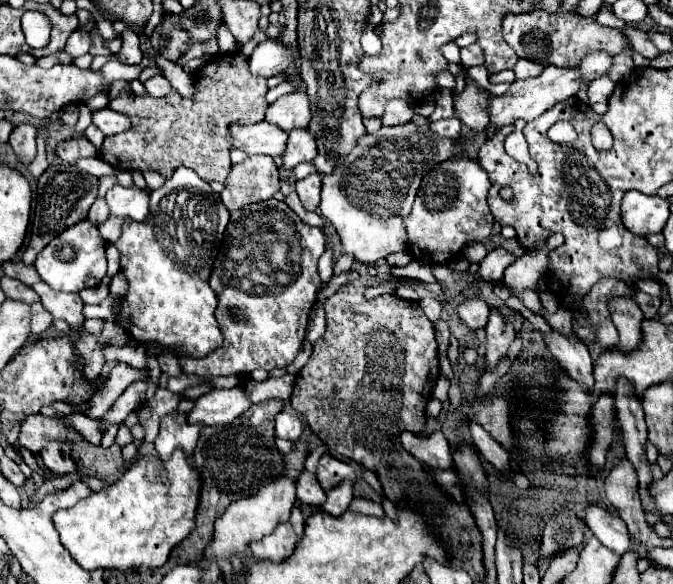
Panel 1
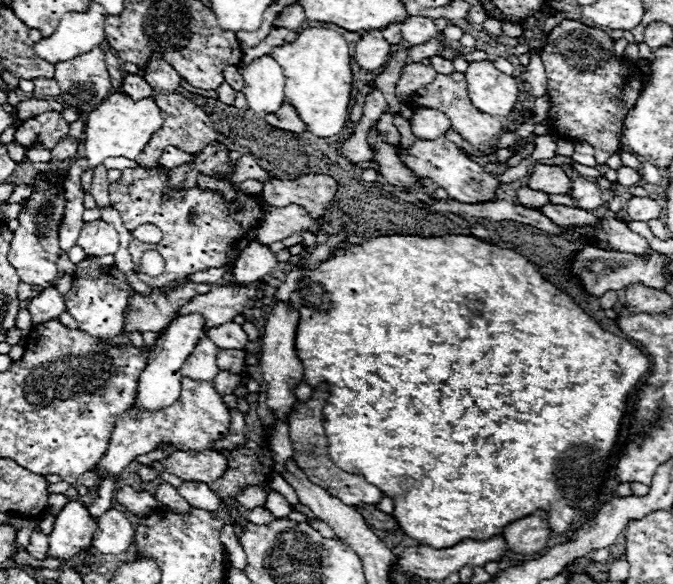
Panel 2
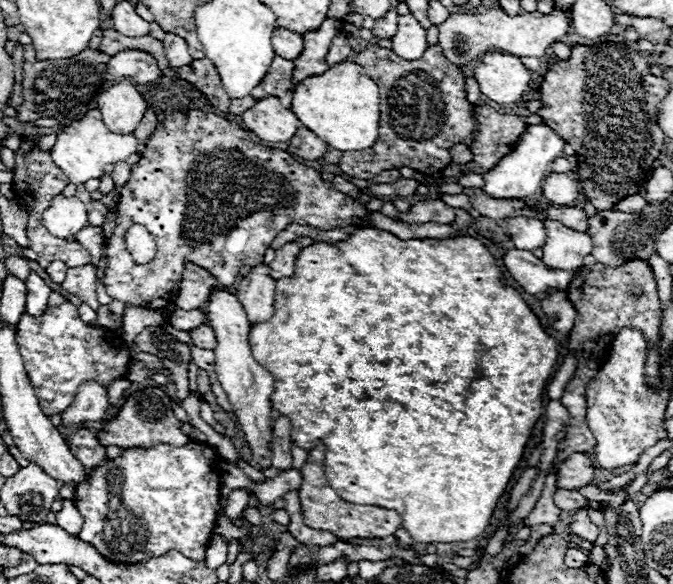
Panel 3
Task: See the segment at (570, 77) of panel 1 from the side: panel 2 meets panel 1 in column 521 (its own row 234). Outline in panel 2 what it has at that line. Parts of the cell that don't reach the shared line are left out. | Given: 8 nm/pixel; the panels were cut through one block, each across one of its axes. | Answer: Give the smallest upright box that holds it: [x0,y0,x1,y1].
[78,220,120,256]

